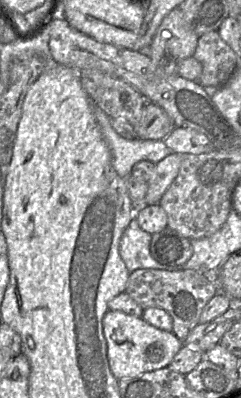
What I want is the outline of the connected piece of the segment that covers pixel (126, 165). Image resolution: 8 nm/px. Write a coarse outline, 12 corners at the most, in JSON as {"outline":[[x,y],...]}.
{"outline":[[92,99],[113,167],[128,177],[140,160],[157,164],[172,153],[164,140],[124,139]]}

